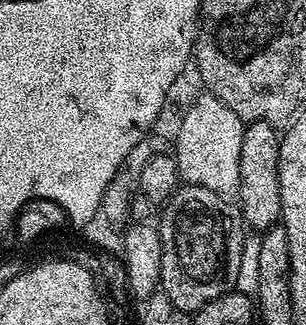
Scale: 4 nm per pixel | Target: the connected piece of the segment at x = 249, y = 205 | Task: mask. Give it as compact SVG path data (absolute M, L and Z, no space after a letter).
M251 122L243 132L243 148L239 148L239 184L237 194L241 217L248 229L264 232L281 221L281 185L279 184L279 148L281 134L271 122Z

